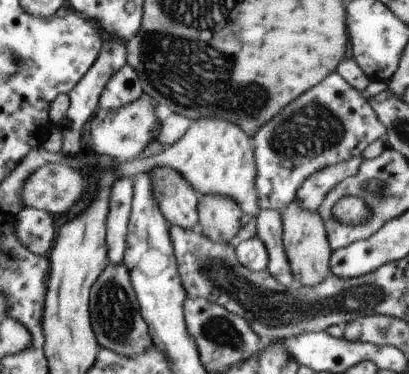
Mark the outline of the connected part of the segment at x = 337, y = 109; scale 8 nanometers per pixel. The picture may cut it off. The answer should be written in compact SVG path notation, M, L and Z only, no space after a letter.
M340 74L326 76L320 84L286 104L278 116L266 122L254 134L254 158L260 210L284 210L296 200L298 188L318 170L336 166L350 158L362 158L362 152L374 140L384 138L386 128L368 102L366 92L352 88Z

